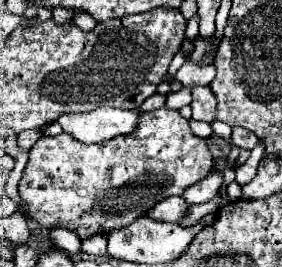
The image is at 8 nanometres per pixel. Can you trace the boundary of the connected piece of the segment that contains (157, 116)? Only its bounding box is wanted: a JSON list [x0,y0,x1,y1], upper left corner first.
[18,108,214,240]

